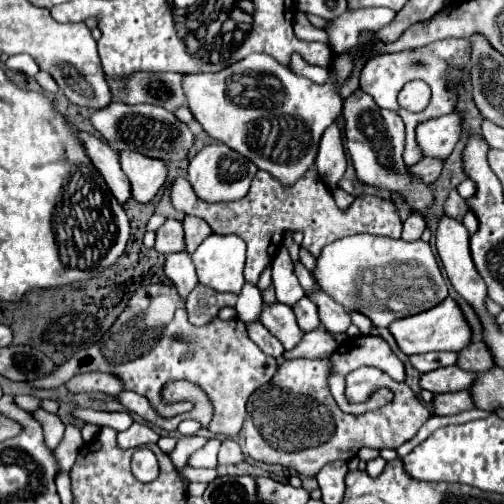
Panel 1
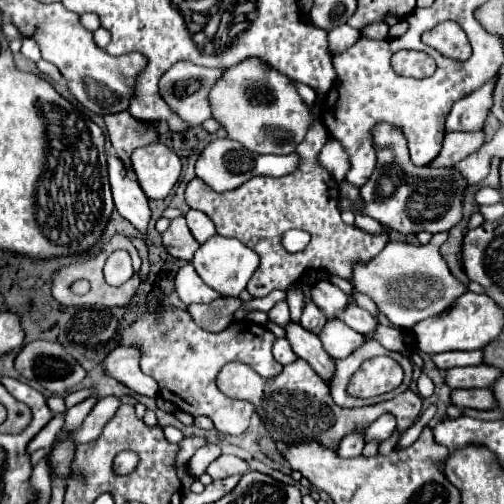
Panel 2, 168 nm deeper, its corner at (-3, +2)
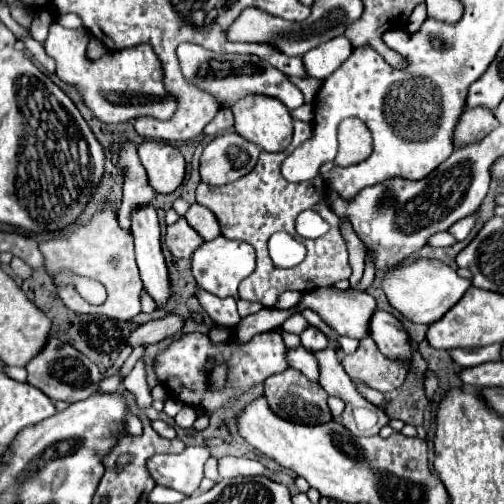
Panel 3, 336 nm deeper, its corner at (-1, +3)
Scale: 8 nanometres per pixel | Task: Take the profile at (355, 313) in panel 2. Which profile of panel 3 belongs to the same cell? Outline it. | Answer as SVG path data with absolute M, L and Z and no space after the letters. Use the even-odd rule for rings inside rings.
M375 310L375 314L369 320L369 336L375 340L375 344L385 356L411 360L409 336L403 330L401 322L393 318L389 312Z

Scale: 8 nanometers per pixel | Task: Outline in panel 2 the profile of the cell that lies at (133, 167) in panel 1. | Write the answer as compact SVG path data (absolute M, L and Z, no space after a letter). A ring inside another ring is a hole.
M163 143L133 151L133 171L149 199L165 199L181 175L181 159Z

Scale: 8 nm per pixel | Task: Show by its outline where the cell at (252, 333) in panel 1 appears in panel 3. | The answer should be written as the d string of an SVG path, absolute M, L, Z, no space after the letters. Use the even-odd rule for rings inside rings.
M303 346L287 350L287 364L301 370L309 380L317 382L317 362L313 360L313 356Z

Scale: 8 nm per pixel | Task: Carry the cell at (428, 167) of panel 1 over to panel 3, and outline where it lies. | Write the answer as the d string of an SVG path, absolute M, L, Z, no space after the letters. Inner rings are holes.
M487 108L465 110L459 116L459 124L455 126L453 144L455 144L455 148L475 144L477 140L483 140L487 134L491 134L497 126L499 126L497 118Z

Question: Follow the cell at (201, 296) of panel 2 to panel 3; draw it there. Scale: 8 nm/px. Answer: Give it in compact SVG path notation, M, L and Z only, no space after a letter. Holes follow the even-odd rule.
M197 288L197 302L201 304L201 308L209 314L209 318L221 326L229 326L235 328L239 324L239 314L237 314L237 306L235 306L235 298L219 298L215 294L209 294L203 288Z

